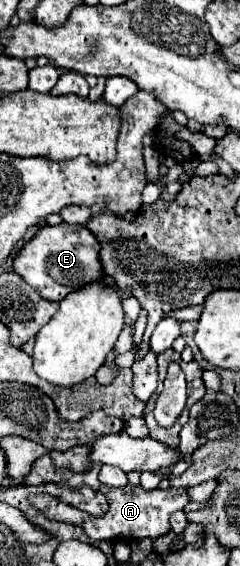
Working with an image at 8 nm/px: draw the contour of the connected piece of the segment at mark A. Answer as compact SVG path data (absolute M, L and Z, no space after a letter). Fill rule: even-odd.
M127 483L125 487L105 487L105 495L109 501L109 511L103 517L91 517L89 513L75 509L67 503L61 503L59 499L53 499L49 495L45 497L31 497L31 503L37 505L47 517L57 519L57 521L65 521L65 523L73 523L85 529L85 533L91 539L143 539L143 537L161 537L165 533L169 533L169 517L183 509L189 503L187 491L183 487L179 489L153 489L153 491L145 491L141 485L131 485Z

